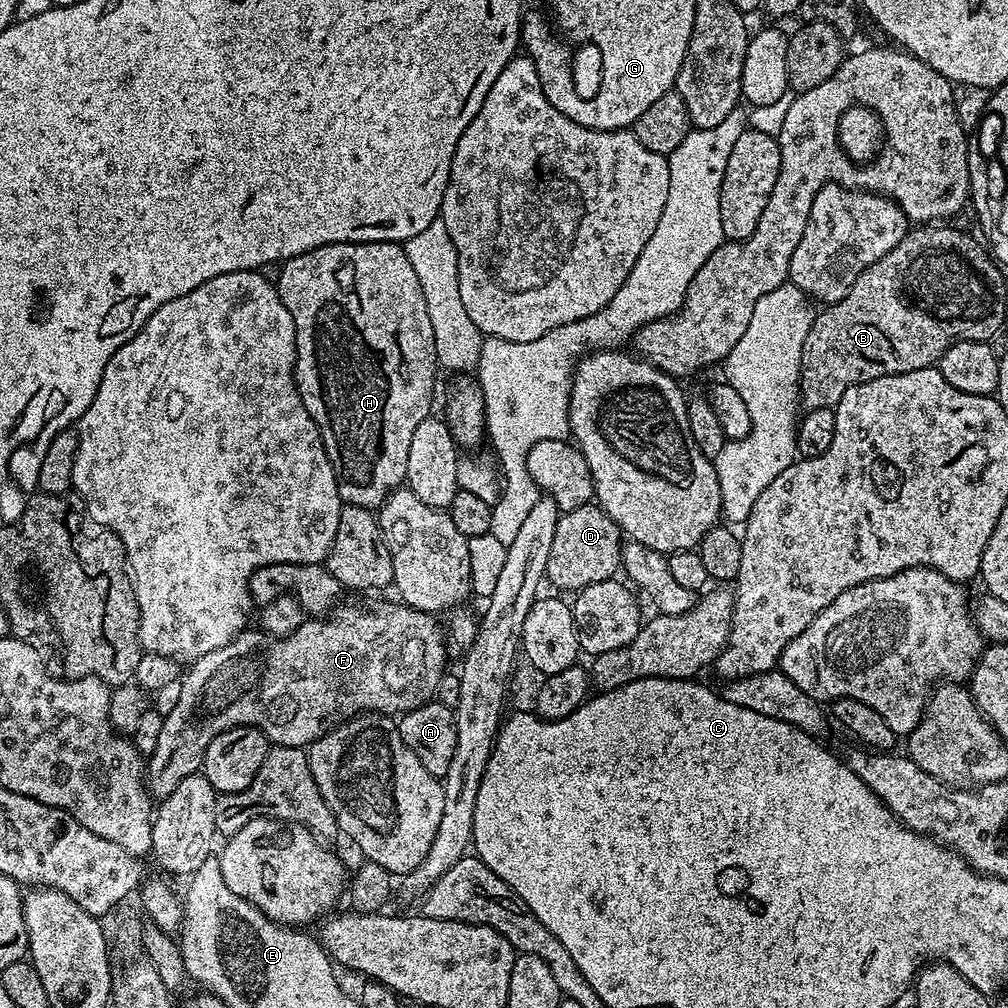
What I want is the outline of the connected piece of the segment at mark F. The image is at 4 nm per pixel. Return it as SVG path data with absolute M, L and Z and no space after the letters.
M282 594L274 602L263 605L259 609L260 624L272 636L267 636L264 632L252 632L253 630L239 632L226 646L222 646L218 650L210 650L210 654L191 661L189 668L192 669L189 672L187 669L183 673L181 677L180 697L170 714L164 718L158 743L146 762L145 781L149 793L156 798L169 796L182 778L193 775L201 767L204 755L206 754L206 746L210 746L212 739L231 728L237 728L238 726L259 728L273 745L282 748L307 749L309 744L314 743L318 737L324 735L329 726L335 725L345 718L351 718L365 712L378 712L386 716L395 717L397 714L409 712L418 706L429 703L437 695L439 680L446 673L444 659L447 658L449 649L446 647L445 629L442 627L441 621L440 624L436 621L439 619L433 613L414 610L403 602L395 603L376 604L373 608L359 608L356 604L341 603L339 606L332 608L330 614L325 615L323 618L308 619L306 619L304 609L296 601L295 596L291 594Z

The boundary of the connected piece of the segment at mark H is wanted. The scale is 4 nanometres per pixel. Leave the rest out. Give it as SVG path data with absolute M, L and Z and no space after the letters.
M391 240L369 244L327 244L283 261L280 264L276 293L282 298L282 306L290 310L290 318L294 318L296 389L302 398L302 406L306 406L310 418L314 418L314 422L320 428L324 449L336 475L340 499L344 504L353 504L359 508L379 509L387 496L405 483L406 457L410 454L410 441L414 439L414 429L418 427L418 422L427 420L433 411L432 391L436 388L436 372L438 373L434 326L430 326L430 313L426 310L426 298L422 298L422 286L414 275L414 266L410 266L410 258L406 258L403 247Z

